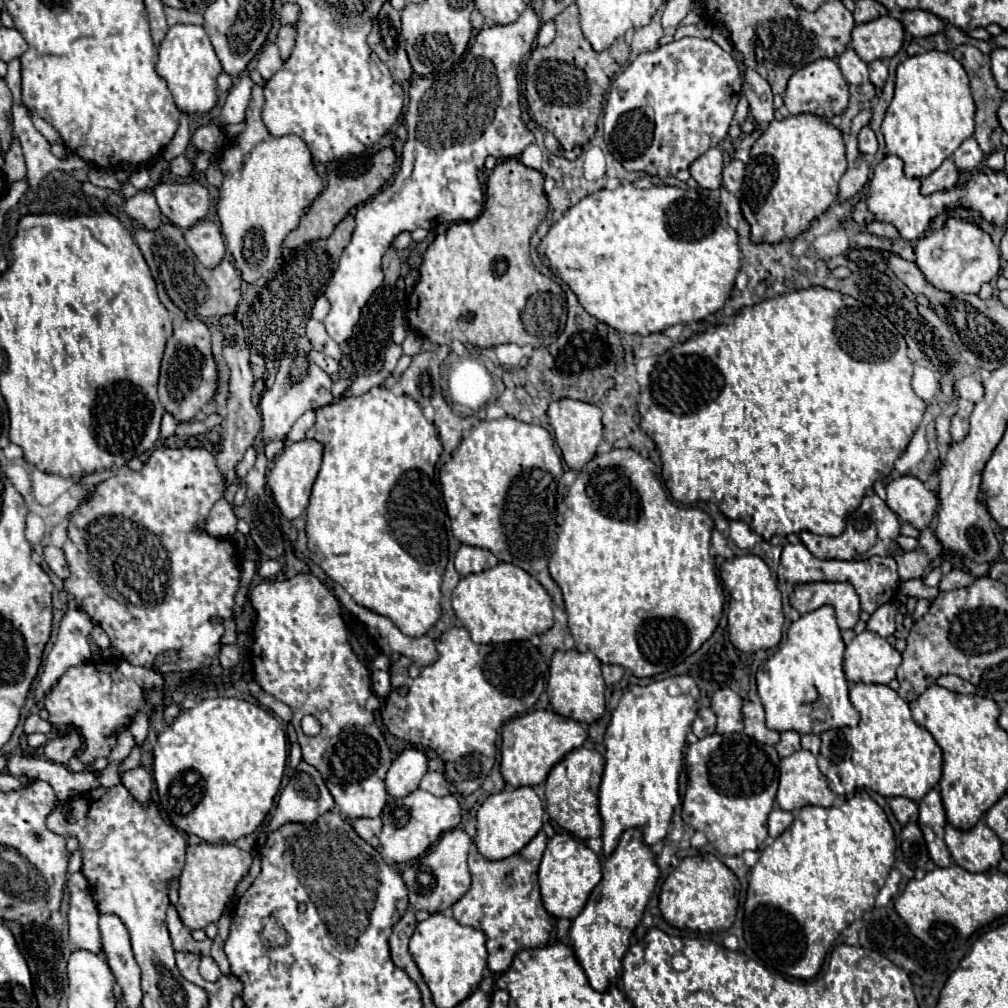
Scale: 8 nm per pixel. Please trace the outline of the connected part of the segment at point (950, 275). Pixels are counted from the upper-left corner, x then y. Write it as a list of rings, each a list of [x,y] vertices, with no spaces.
[[[948,217],[942,227],[922,237],[914,251],[916,265],[926,275],[926,279],[934,287],[952,295],[978,293],[982,283],[992,281],[1000,273],[1000,249],[992,243],[990,235],[984,229],[960,217]]]

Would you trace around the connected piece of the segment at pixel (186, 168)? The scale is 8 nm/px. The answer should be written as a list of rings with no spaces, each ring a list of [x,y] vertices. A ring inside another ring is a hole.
[[[180,155],[180,157],[176,157],[176,159],[172,159],[172,165],[170,165],[170,171],[172,171],[172,175],[176,175],[176,177],[182,177],[182,179],[186,179],[190,173],[192,173],[192,163],[184,157],[184,155]]]

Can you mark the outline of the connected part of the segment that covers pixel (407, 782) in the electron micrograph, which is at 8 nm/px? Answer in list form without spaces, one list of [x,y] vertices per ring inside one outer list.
[[[410,747],[392,761],[386,773],[386,791],[392,797],[406,797],[414,789],[418,789],[418,783],[426,771],[428,771],[426,755]]]

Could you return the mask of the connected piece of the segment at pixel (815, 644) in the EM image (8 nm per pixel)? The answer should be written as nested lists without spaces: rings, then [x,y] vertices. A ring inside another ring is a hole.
[[[824,605],[802,615],[788,627],[786,643],[756,671],[758,695],[766,709],[766,725],[774,731],[798,731],[820,735],[828,729],[854,727],[860,713],[848,699],[848,681],[843,670],[844,641],[834,609]]]

